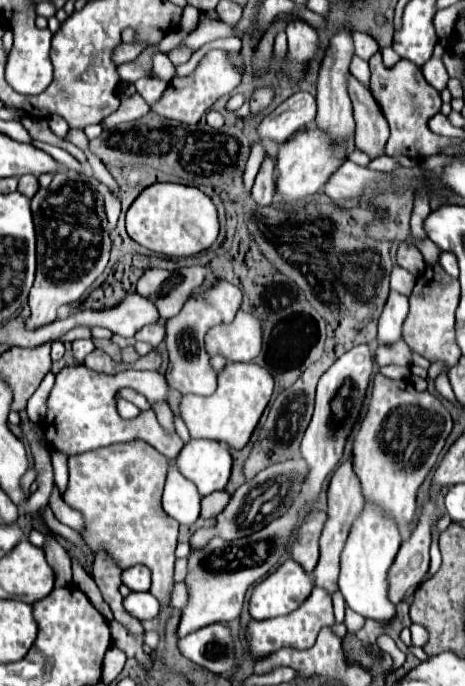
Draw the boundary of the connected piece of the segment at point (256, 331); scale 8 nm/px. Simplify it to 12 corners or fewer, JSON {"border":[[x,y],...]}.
{"border":[[239,310],[205,336],[207,352],[229,362],[259,356],[263,324]]}

